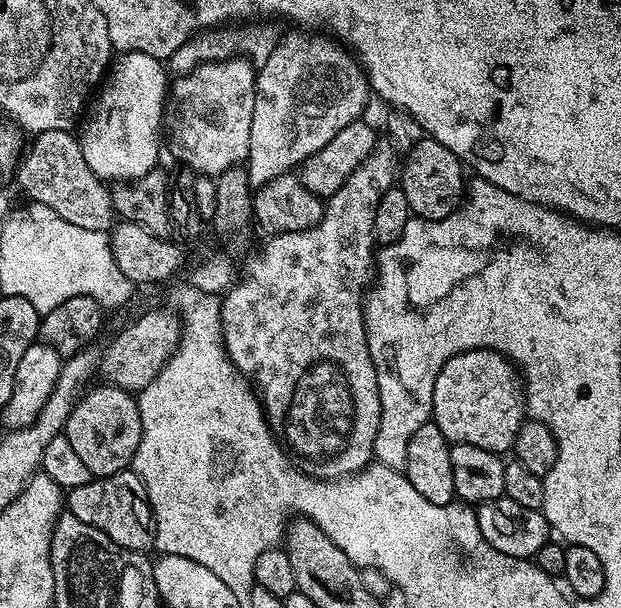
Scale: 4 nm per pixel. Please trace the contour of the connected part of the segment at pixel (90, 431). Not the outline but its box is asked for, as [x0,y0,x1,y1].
[65,385,143,477]

